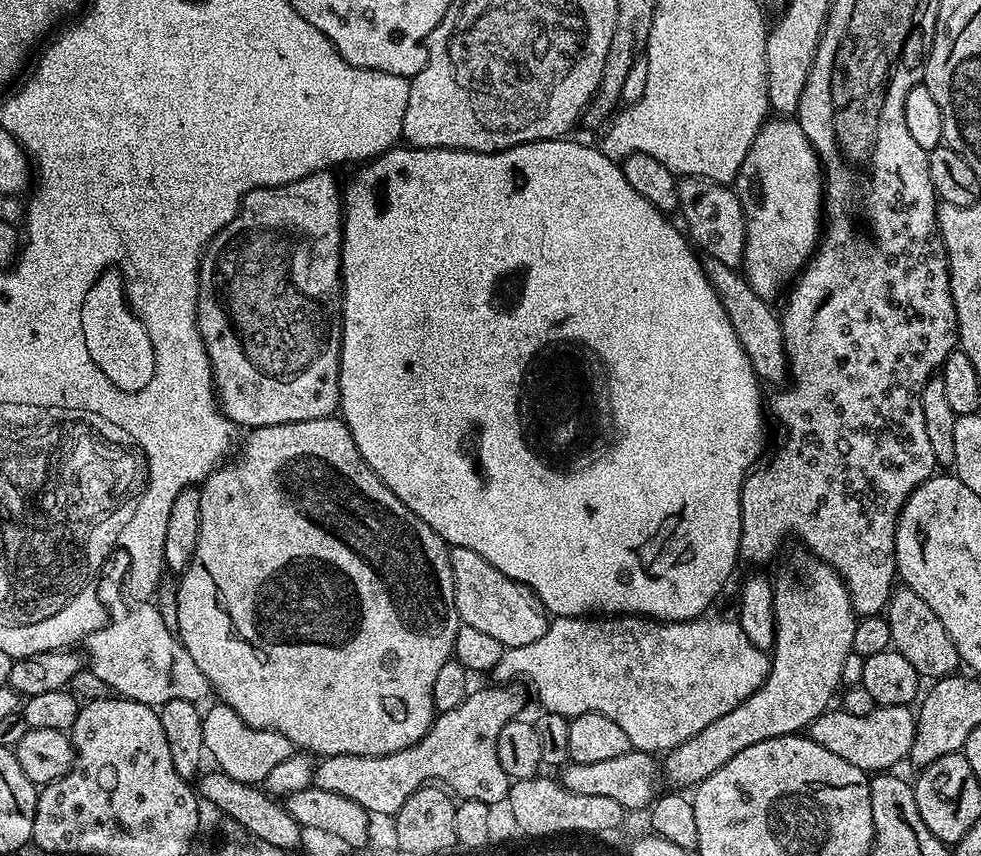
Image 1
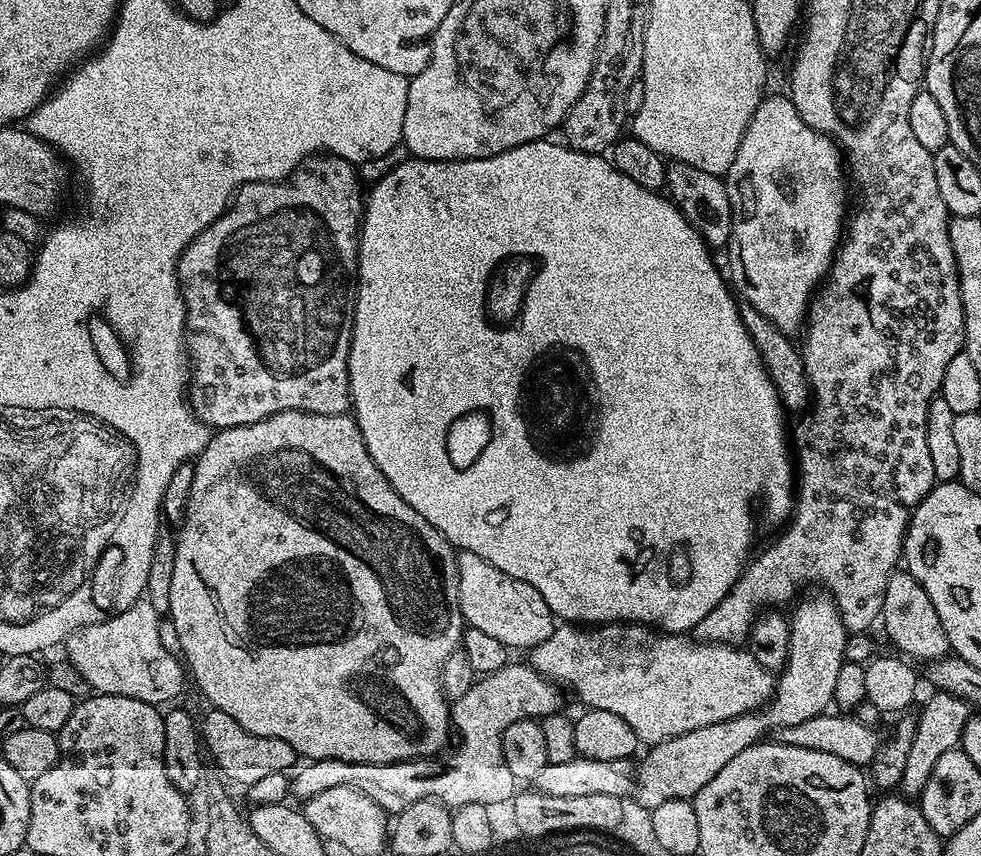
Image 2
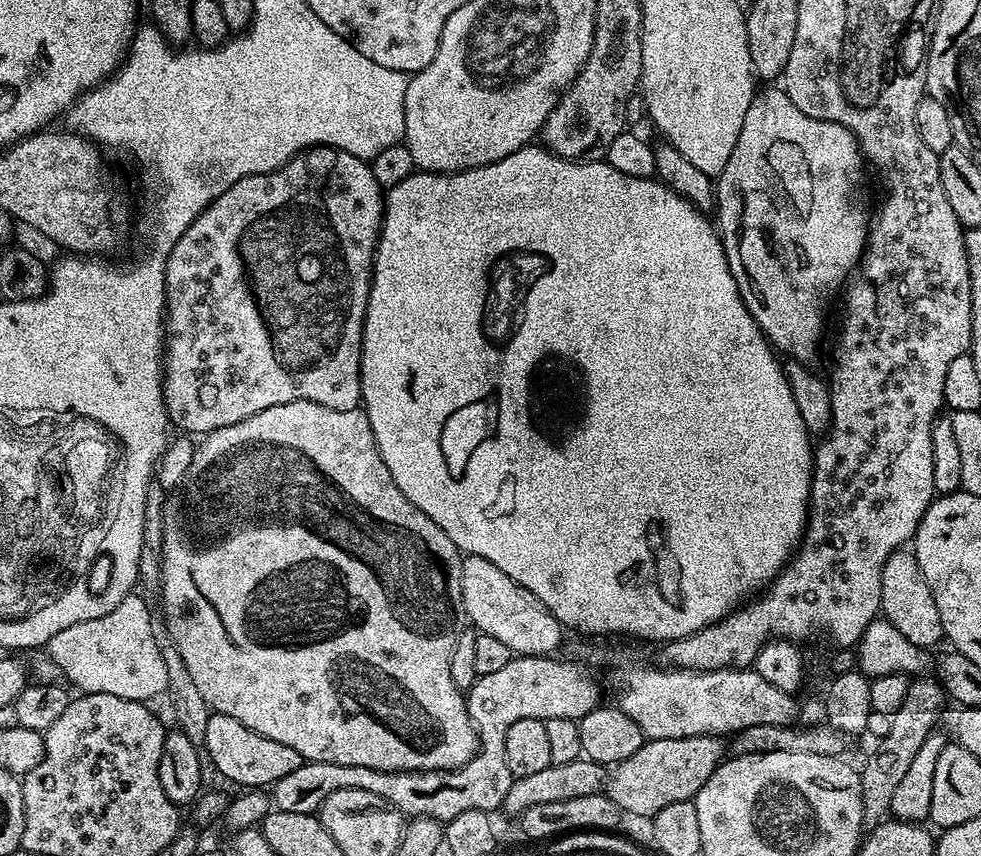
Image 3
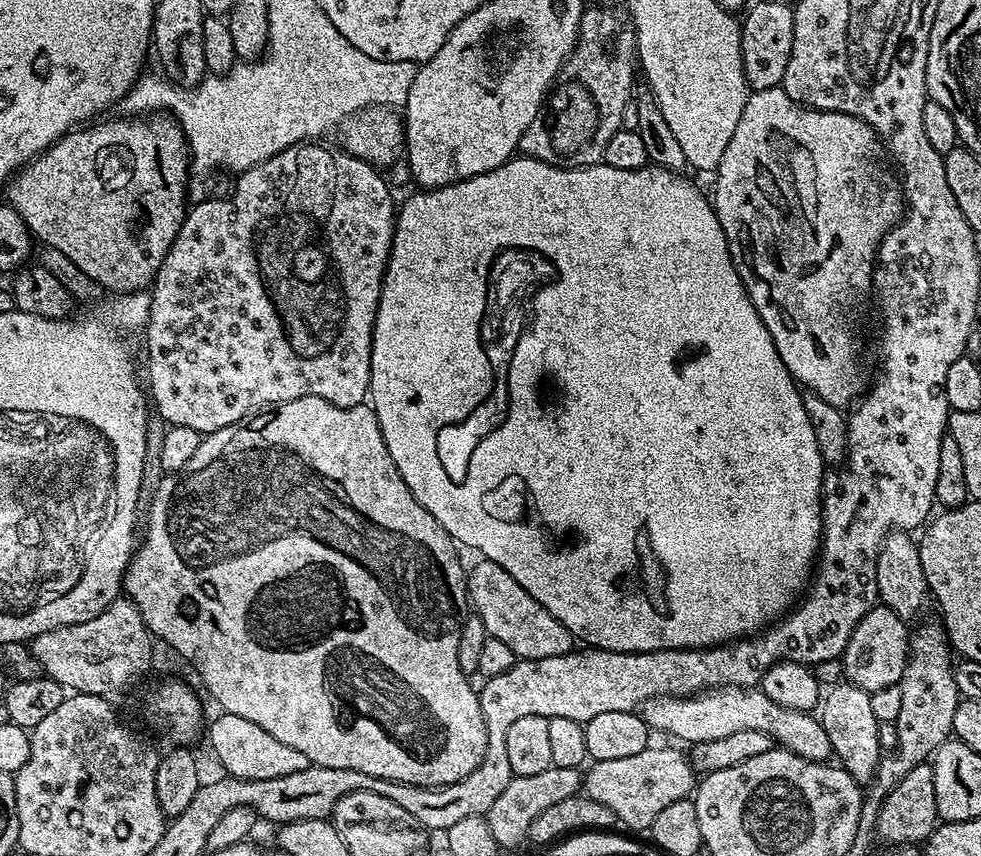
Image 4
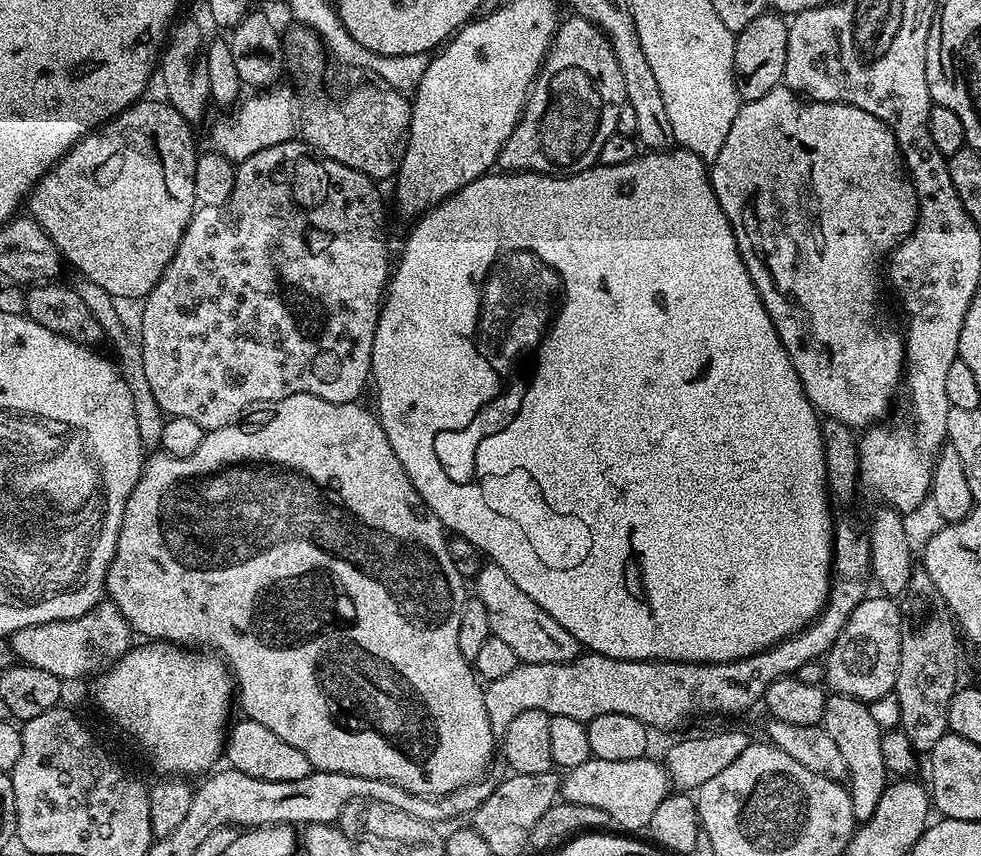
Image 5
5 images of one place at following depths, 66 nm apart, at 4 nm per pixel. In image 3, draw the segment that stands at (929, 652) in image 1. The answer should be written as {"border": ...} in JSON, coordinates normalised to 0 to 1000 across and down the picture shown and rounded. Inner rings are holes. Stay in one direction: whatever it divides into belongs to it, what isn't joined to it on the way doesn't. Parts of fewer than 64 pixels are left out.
{"border":[[[914,643],[903,652],[903,661],[899,661],[899,703],[897,713],[900,723],[911,731],[920,744],[932,755],[950,759],[957,748],[963,746],[960,722],[956,717],[956,708],[952,703],[952,694],[948,694],[948,685],[936,661],[933,644]]]}

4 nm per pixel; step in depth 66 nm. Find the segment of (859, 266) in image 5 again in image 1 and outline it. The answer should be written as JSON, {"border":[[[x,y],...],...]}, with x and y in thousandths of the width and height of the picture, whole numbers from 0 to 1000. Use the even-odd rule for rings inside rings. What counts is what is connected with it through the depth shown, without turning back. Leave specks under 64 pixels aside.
{"border":[[[810,139],[780,140],[752,199],[748,223],[758,246],[760,264],[756,321],[769,342],[788,348],[794,343],[795,335],[799,331],[802,333],[827,304],[838,275],[838,193],[822,157],[818,157],[818,147]]]}

